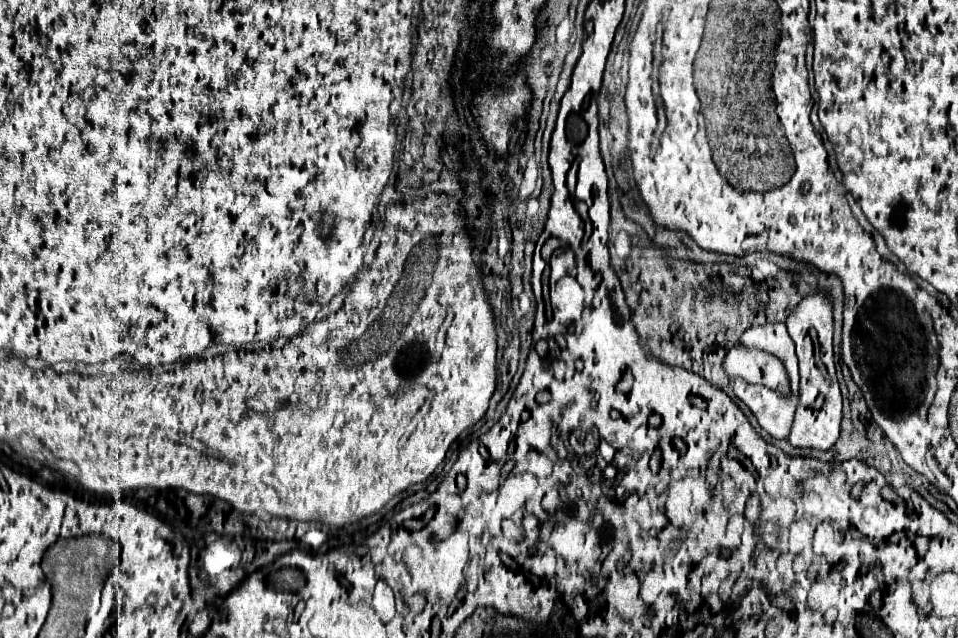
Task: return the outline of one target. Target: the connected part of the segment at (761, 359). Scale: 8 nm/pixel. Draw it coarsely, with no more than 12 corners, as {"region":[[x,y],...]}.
{"region":[[736,343],[724,369],[780,395],[790,395],[782,361],[770,353],[748,351]]}

